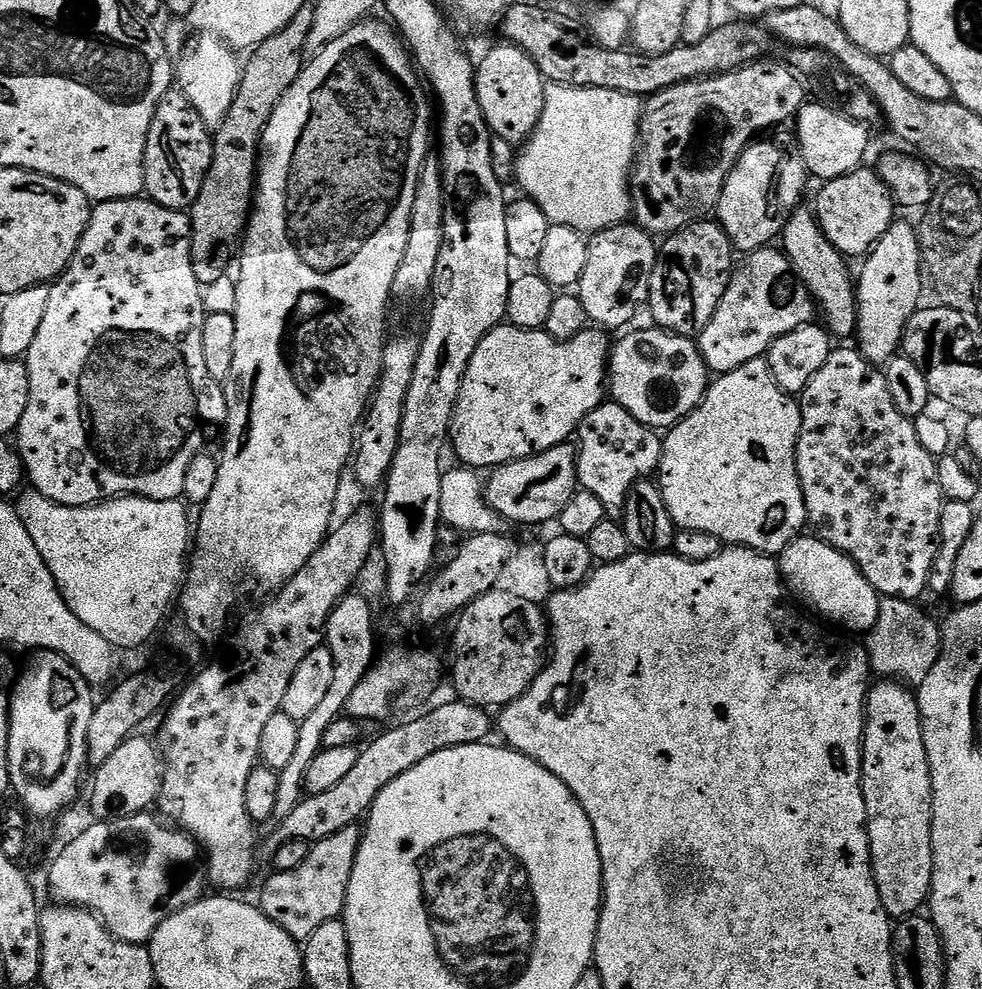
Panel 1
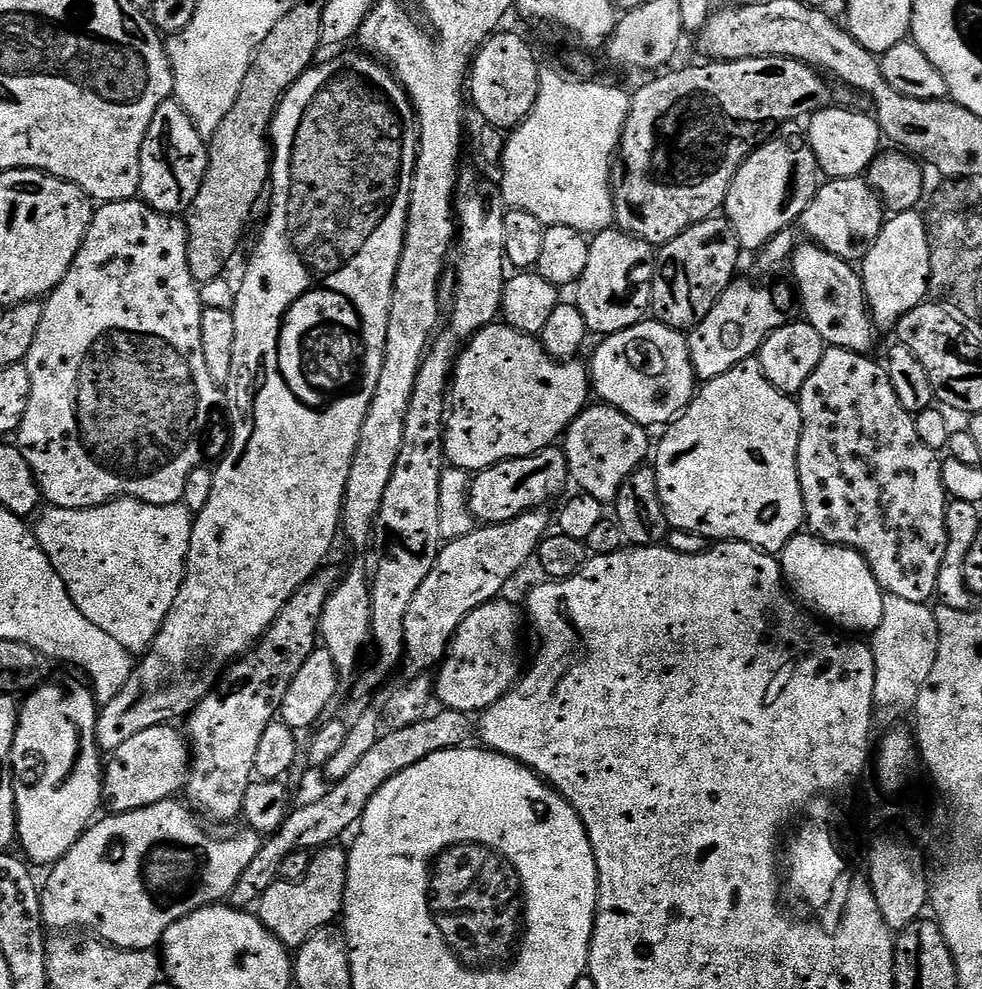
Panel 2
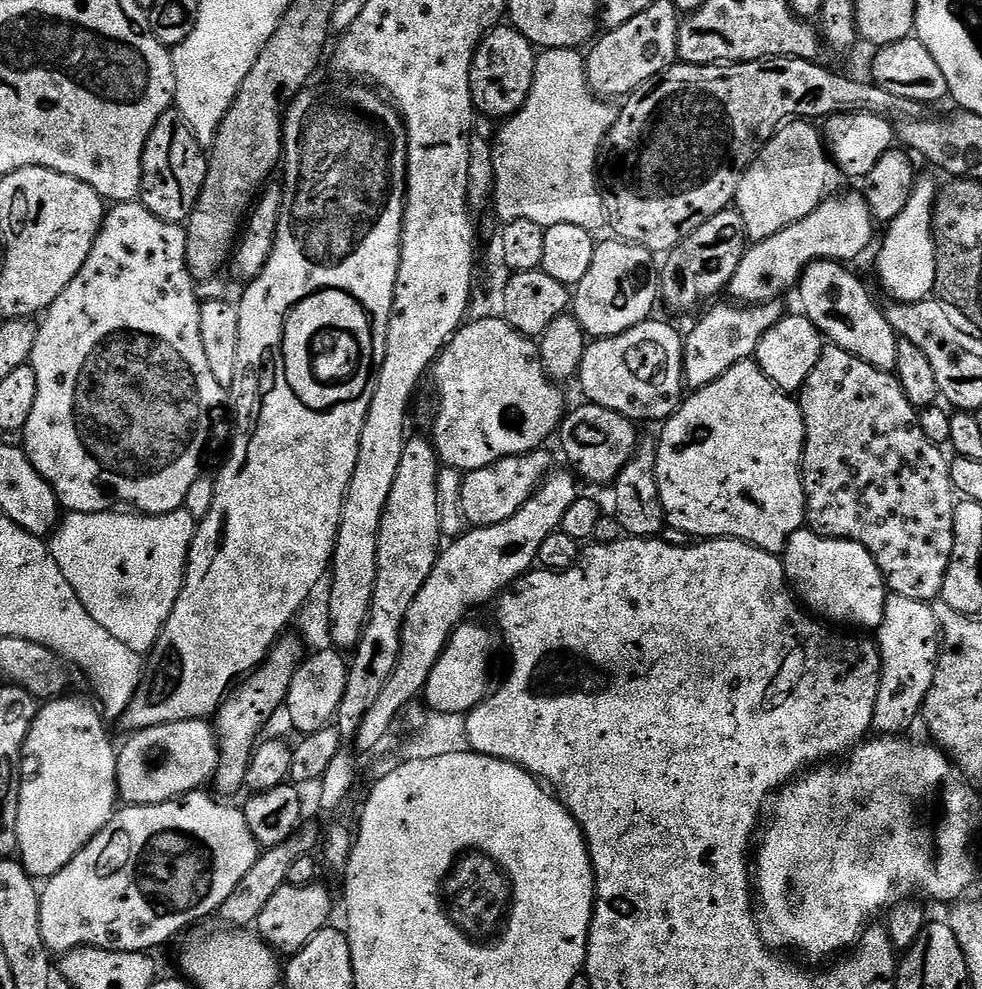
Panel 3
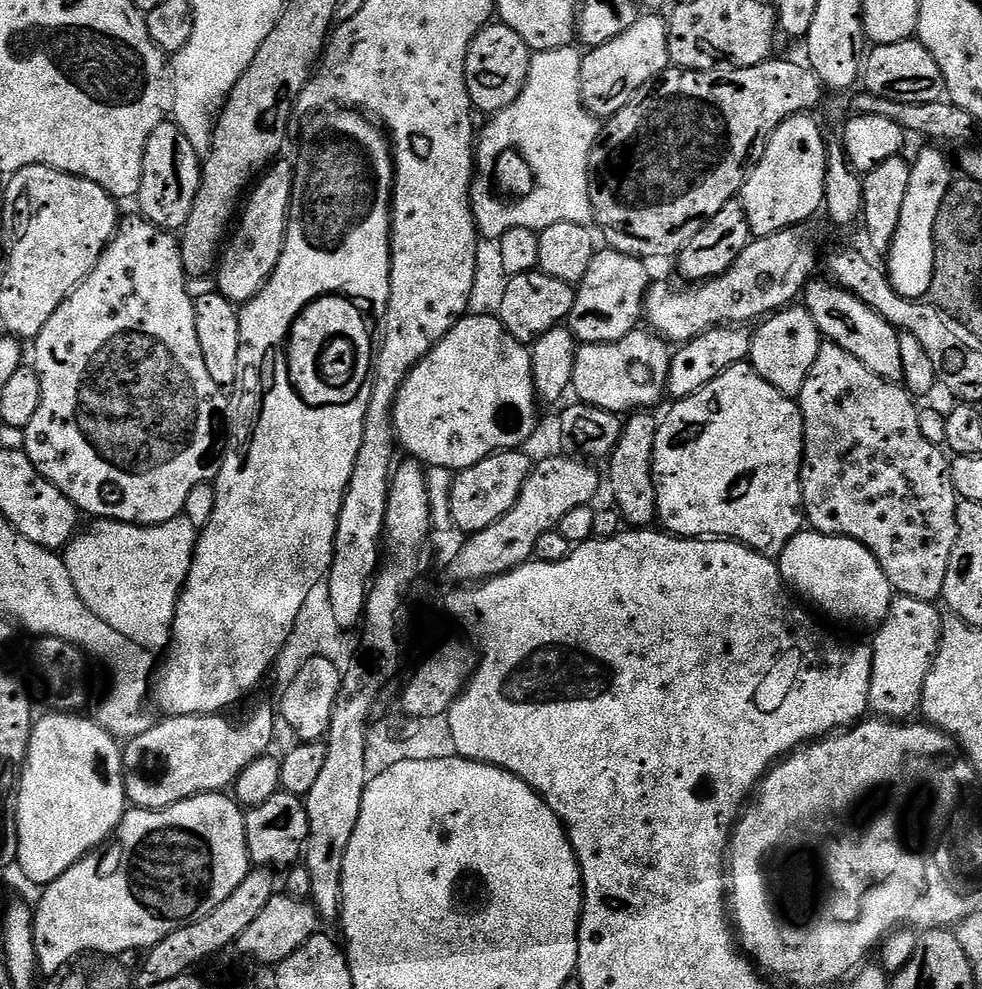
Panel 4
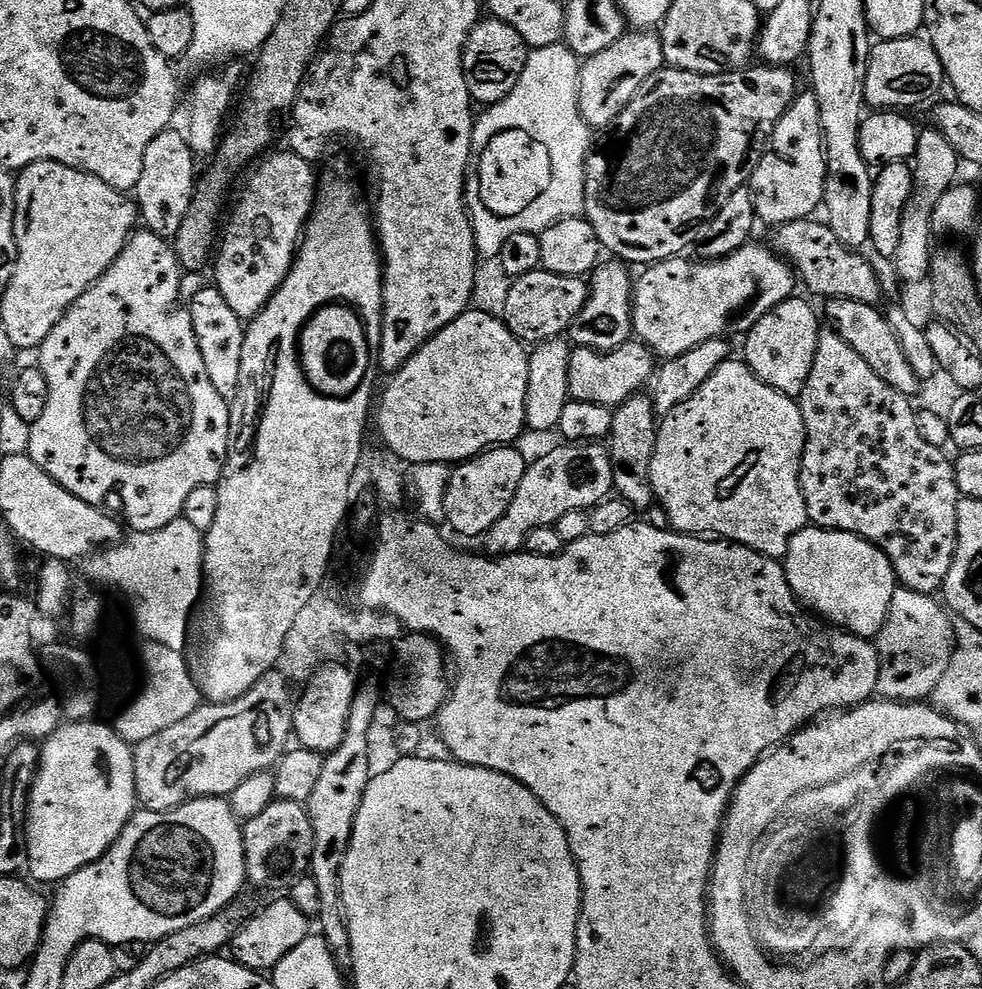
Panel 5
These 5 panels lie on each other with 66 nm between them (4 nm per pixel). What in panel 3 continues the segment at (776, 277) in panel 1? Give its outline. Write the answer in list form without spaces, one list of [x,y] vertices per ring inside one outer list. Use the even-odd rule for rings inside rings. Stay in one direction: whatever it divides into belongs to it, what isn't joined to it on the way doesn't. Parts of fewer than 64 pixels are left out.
[[[717,303],[717,308],[709,307],[704,317],[689,330],[684,341],[684,383],[689,389],[705,388],[714,382],[730,366],[743,360],[753,359],[756,355],[758,342],[762,342],[762,334],[770,330],[779,322],[782,309],[779,303],[754,304],[751,306],[737,306],[735,303]],[[720,304],[720,305],[719,305]],[[736,307],[736,308],[735,308]],[[712,308],[712,309],[711,309]]]

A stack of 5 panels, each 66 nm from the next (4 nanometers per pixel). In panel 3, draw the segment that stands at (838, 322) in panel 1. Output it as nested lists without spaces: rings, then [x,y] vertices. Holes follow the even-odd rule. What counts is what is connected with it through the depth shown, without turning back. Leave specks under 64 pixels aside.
[[[816,260],[800,275],[798,293],[803,315],[819,330],[828,344],[836,344],[854,358],[862,358],[883,372],[895,373],[898,337],[883,307],[876,305],[868,288],[851,272],[851,267],[835,260]]]

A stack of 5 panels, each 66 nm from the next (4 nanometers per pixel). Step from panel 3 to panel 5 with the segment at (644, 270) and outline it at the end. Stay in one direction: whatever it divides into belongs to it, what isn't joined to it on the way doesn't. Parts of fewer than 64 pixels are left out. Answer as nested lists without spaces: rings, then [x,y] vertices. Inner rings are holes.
[[[601,263],[596,271],[591,273],[588,301],[586,306],[574,318],[568,327],[566,336],[575,347],[592,348],[596,352],[612,352],[618,346],[629,343],[633,335],[632,326],[632,295],[634,276],[623,263]]]

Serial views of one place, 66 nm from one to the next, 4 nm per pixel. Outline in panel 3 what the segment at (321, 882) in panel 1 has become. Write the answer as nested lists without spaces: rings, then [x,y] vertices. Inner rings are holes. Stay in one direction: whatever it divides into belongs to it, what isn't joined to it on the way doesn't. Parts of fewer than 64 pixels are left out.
[[[320,882],[294,886],[286,883],[274,890],[270,902],[258,914],[254,925],[255,935],[259,936],[273,952],[284,958],[291,958],[298,949],[306,946],[318,930],[329,927],[332,916],[332,896],[320,885]]]

